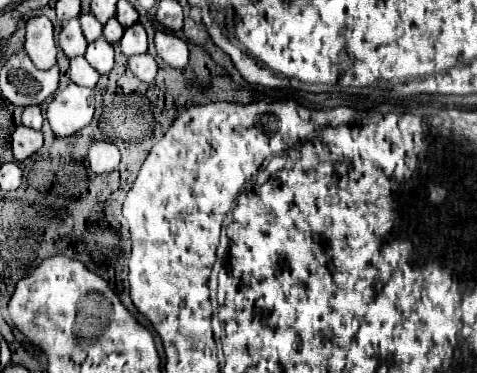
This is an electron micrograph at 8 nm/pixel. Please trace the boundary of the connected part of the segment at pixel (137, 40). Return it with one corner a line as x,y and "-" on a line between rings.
135,22
133,26
125,28
125,34
123,34
119,44
121,44
123,54
127,54
127,56
147,52
147,32
145,32
143,24

